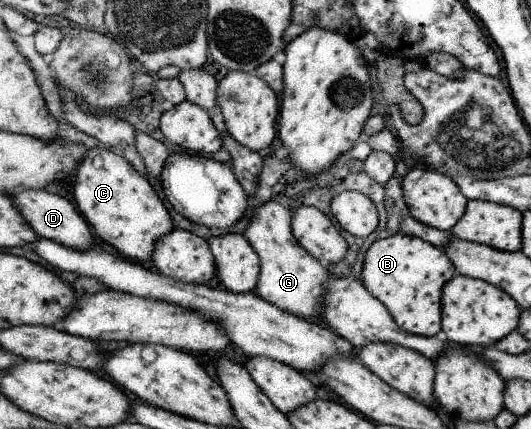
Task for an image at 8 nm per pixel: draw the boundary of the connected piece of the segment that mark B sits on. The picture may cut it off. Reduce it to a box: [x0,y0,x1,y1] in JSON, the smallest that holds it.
[360,232,457,337]

